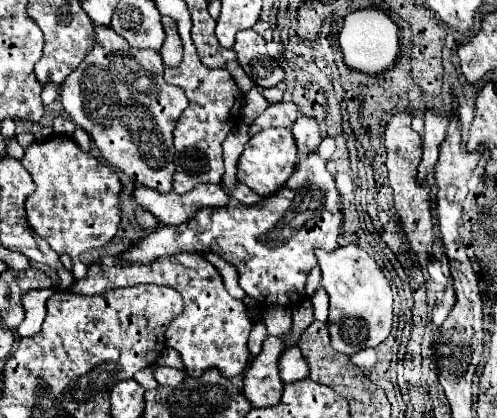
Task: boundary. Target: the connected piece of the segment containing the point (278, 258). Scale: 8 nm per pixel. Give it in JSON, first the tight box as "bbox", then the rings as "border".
{"bbox":[124,153,342,305],"border":[[[312,153],[312,157],[306,157],[304,161],[298,163],[296,171],[292,177],[286,181],[286,185],[272,197],[266,197],[260,205],[244,207],[240,201],[230,199],[228,205],[220,209],[200,209],[192,219],[180,225],[160,225],[156,233],[150,233],[148,237],[140,237],[134,241],[134,247],[124,253],[128,261],[152,261],[156,257],[164,255],[174,255],[182,251],[196,251],[196,253],[206,253],[214,251],[220,257],[224,257],[228,263],[232,263],[238,269],[240,275],[240,287],[252,295],[256,301],[264,305],[296,305],[300,303],[306,293],[304,293],[304,283],[310,273],[310,269],[316,265],[316,255],[314,249],[326,249],[334,251],[338,247],[336,237],[338,237],[338,227],[342,223],[342,213],[338,211],[338,189],[334,185],[332,173],[326,169],[326,163]]]}

